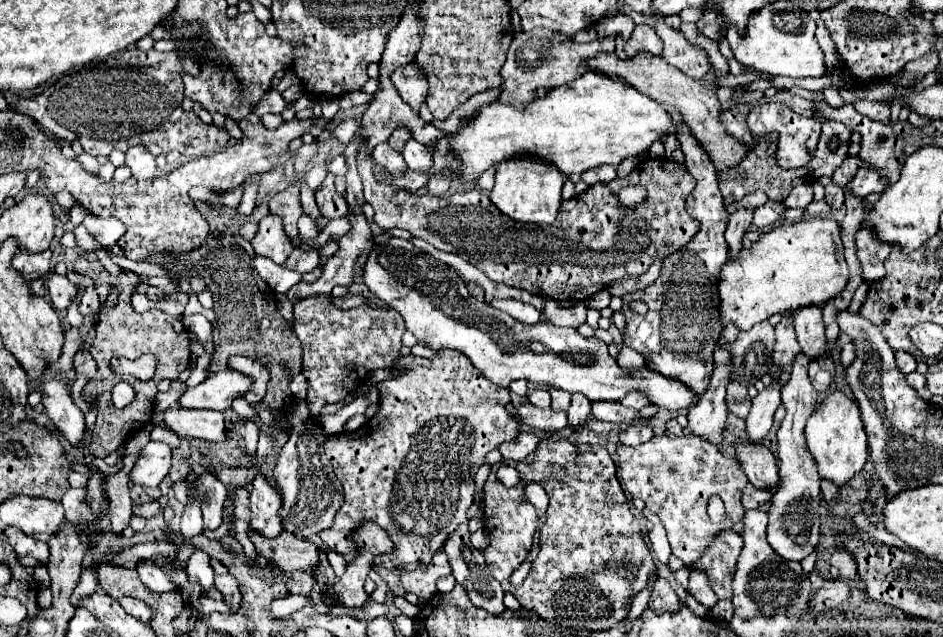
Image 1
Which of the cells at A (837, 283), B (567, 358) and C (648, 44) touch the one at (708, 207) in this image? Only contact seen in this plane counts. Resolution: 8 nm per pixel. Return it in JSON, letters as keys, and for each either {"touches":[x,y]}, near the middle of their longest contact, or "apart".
{"A":{"touches":[719,294]},"B":{"touches":[673,378]},"C":"apart"}

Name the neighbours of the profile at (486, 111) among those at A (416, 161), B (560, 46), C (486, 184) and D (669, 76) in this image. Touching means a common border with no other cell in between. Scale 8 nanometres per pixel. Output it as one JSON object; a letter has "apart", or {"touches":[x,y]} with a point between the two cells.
{"A":{"touches":[433,163]},"B":{"touches":[515,107]},"C":{"touches":[484,171]},"D":{"touches":[635,88]}}

